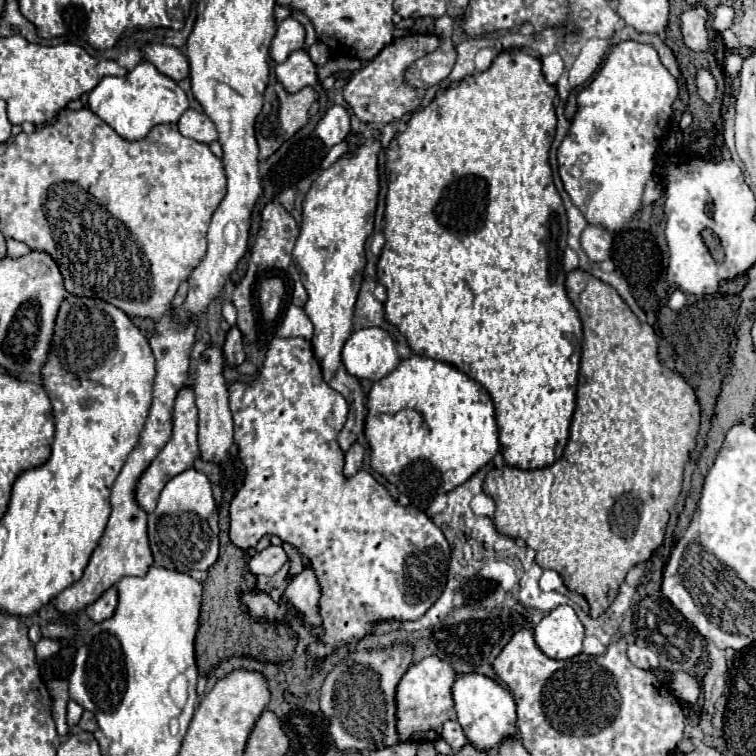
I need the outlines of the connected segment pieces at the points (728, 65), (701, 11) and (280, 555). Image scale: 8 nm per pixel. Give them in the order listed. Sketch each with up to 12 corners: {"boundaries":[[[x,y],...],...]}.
{"boundaries":[[[730,54],[724,63],[724,70],[731,79],[741,71],[744,58]],[[706,8],[682,12],[682,36],[688,48],[706,50]],[[268,546],[248,568],[256,576],[274,576],[286,564],[282,546]]]}

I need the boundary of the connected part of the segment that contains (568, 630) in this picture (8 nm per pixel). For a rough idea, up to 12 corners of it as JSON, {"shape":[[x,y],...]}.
{"shape":[[574,608],[542,618],[534,638],[546,656],[582,654],[584,626]]}

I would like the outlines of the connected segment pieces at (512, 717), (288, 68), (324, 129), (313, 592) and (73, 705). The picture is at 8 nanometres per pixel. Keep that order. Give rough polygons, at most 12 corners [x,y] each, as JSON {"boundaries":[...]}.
{"boundaries":[[[458,674],[458,722],[478,750],[516,734],[516,702],[492,678]],[[306,50],[278,64],[276,78],[288,92],[318,82]],[[332,106],[316,126],[328,148],[340,144],[350,132],[350,116]],[[310,568],[292,578],[284,598],[314,628],[322,626],[320,586]],[[74,700],[68,702],[68,726],[78,724],[82,706]]]}

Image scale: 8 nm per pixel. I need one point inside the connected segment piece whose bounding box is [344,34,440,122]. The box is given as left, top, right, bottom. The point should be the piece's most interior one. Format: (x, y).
(377, 93)

